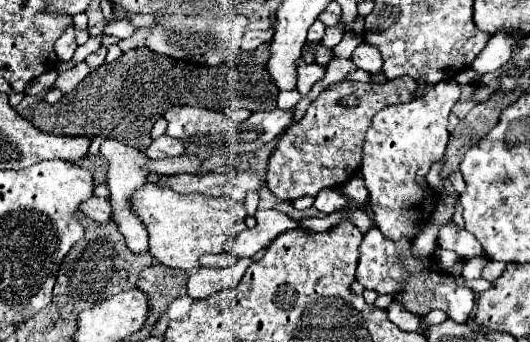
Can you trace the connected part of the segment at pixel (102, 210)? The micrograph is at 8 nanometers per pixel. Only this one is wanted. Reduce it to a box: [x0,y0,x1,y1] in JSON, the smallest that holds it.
[81,196,113,224]

